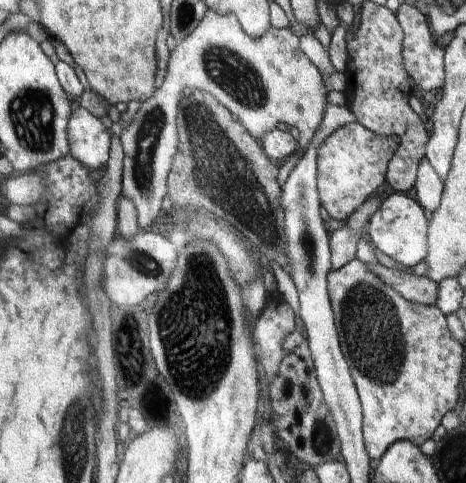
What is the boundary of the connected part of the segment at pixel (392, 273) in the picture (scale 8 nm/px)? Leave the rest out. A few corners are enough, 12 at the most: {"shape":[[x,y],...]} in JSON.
{"shape":[[366,264],[406,300],[436,305],[438,286],[407,269]]}

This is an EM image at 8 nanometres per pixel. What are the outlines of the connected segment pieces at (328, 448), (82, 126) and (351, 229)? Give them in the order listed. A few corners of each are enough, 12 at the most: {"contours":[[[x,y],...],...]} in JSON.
{"contours":[[[304,331],[282,342],[269,419],[311,467],[336,461],[337,426]],[[76,104],[67,124],[70,156],[89,172],[105,168],[110,133]],[[366,199],[342,228],[329,231],[331,270],[356,259],[364,226],[383,199]]]}

